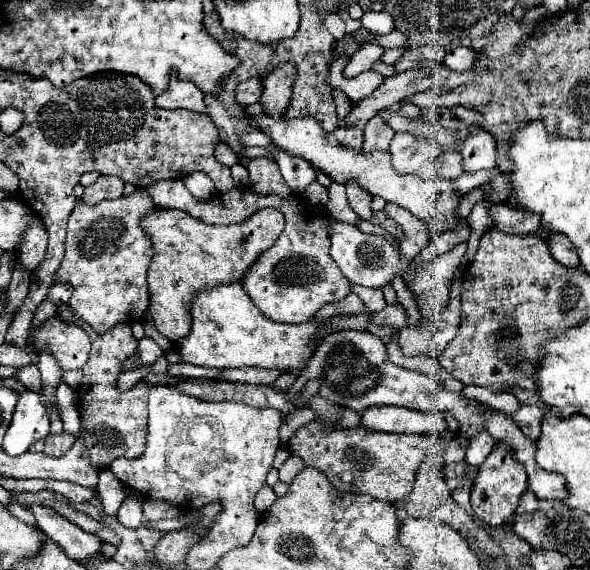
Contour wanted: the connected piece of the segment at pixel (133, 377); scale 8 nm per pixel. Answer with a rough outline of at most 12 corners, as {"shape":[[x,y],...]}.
{"shape":[[153,365],[121,372],[118,388],[128,390],[148,374]]}

